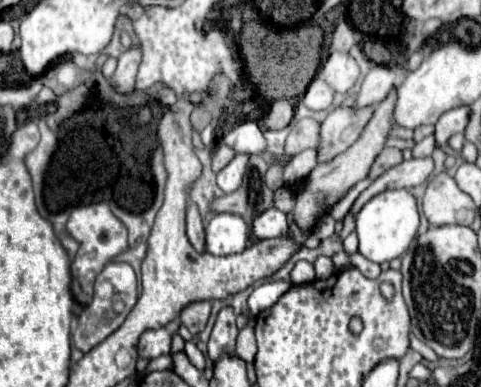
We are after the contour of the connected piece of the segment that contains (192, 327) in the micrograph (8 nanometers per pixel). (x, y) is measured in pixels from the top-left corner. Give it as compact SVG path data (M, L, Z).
M194 301L182 309L180 321L182 321L182 325L188 327L188 331L192 335L196 335L204 329L208 315L210 315L210 301Z

